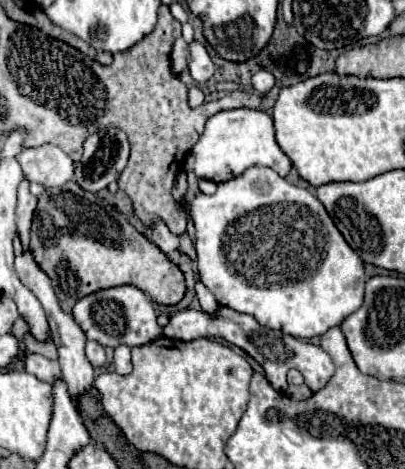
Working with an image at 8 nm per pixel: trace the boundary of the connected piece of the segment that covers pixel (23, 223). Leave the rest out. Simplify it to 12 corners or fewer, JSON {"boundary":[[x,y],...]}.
{"boundary":[[28,180],[18,186],[16,216],[22,250],[30,244],[38,198],[28,192]]}

